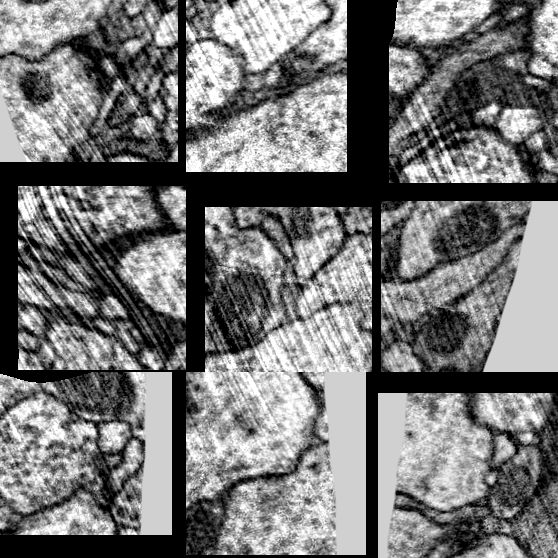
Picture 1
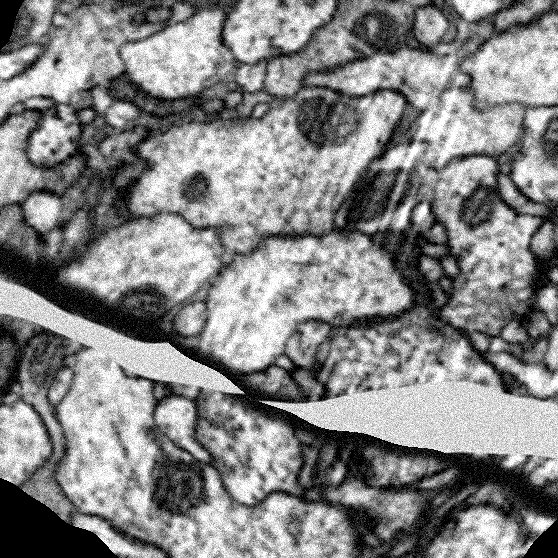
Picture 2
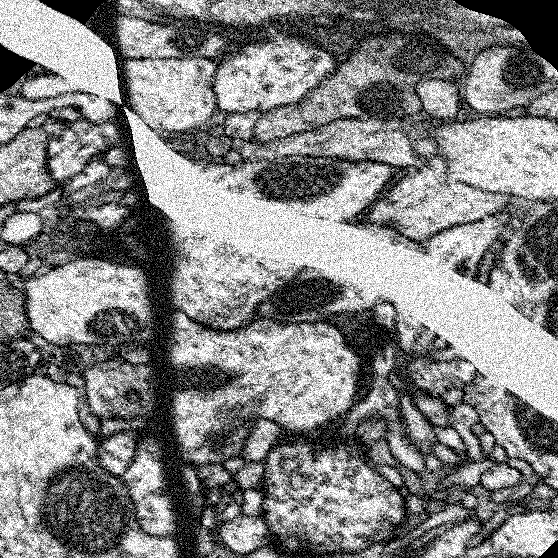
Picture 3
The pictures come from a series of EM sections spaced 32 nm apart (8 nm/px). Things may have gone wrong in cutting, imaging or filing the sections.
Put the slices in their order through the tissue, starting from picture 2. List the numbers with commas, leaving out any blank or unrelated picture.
2, 1, 3

